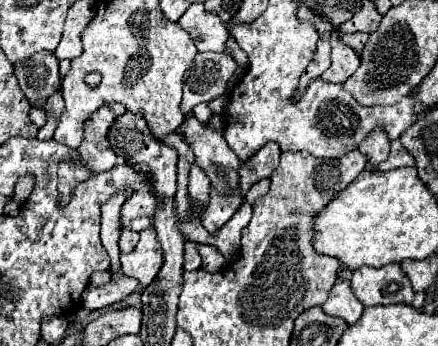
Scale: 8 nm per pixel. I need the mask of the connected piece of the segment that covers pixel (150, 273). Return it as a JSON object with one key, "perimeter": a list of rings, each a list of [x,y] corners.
{"perimeter":[[[154,229],[140,231],[140,241],[134,251],[120,253],[122,271],[126,277],[134,277],[142,287],[148,287],[162,265],[162,247]]]}

